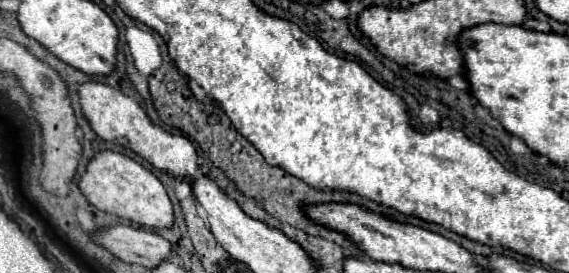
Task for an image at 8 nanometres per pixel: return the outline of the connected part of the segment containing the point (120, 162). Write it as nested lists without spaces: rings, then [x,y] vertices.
[[[102,151],[98,153],[86,167],[86,173],[80,179],[80,191],[86,195],[86,199],[98,207],[100,211],[112,213],[116,217],[136,221],[144,227],[152,229],[168,229],[174,225],[174,209],[172,201],[162,187],[162,183],[140,163],[134,159],[116,153],[116,151]]]

